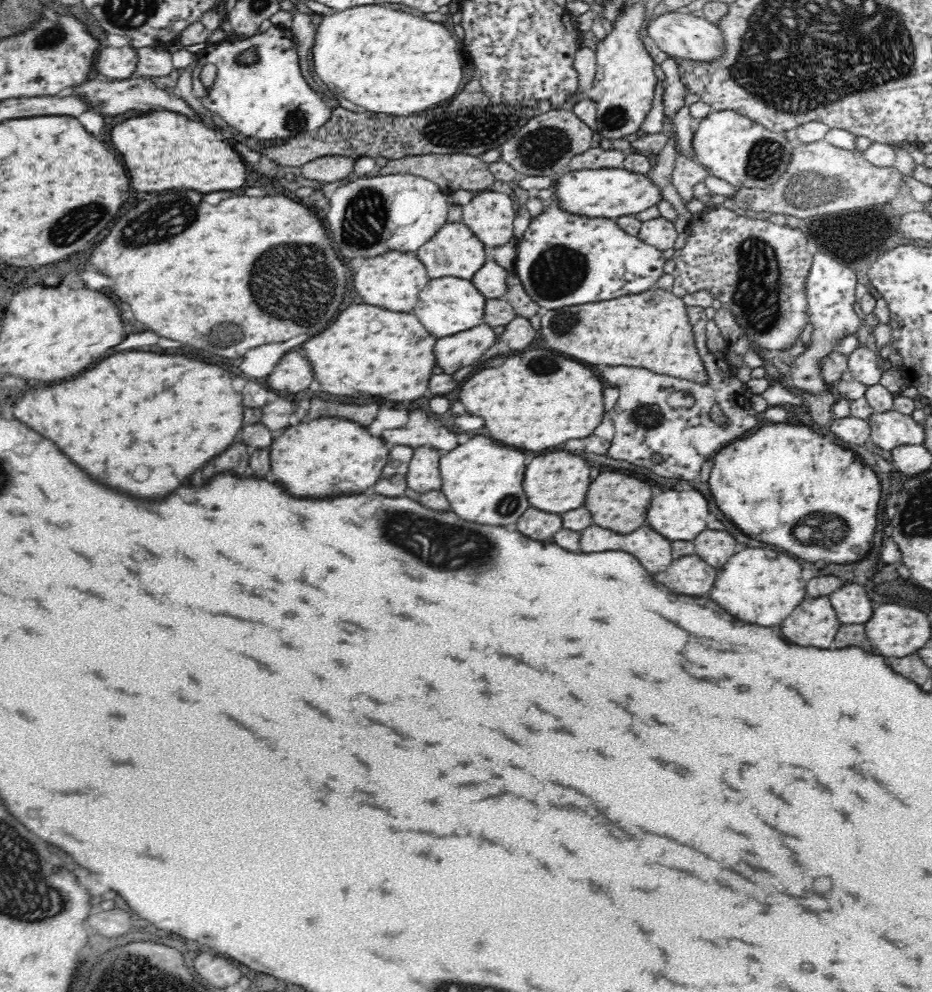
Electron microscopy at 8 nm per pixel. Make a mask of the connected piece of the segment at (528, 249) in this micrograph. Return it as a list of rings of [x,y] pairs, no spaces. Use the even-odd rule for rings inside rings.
[[[554,200],[530,221],[522,238],[518,239],[513,273],[521,280],[525,291],[534,302],[548,310],[554,310],[648,291],[654,288],[664,273],[665,262],[661,250],[622,230],[615,219],[576,216],[564,212],[558,205],[558,200]]]

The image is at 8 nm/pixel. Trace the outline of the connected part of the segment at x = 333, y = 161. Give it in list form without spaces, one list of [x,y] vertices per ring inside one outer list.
[[[321,156],[315,158],[300,169],[300,175],[322,184],[327,182],[346,181],[354,170],[355,159],[348,156]]]

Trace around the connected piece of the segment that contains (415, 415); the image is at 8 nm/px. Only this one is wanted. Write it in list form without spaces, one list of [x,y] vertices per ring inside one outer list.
[[[410,410],[408,422],[402,428],[384,430],[382,438],[392,444],[406,446],[432,446],[438,450],[454,450],[458,446],[458,436],[450,432],[446,426],[438,426],[432,418],[422,410]]]

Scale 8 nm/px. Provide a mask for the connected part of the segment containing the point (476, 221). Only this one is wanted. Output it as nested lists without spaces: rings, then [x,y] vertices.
[[[490,189],[477,192],[462,208],[462,222],[484,243],[494,248],[513,237],[513,224],[517,213],[511,195]]]

